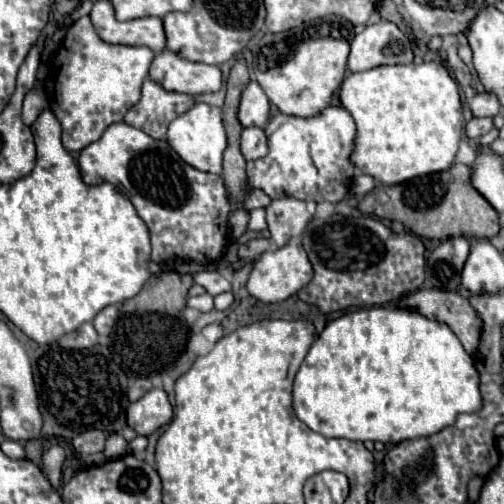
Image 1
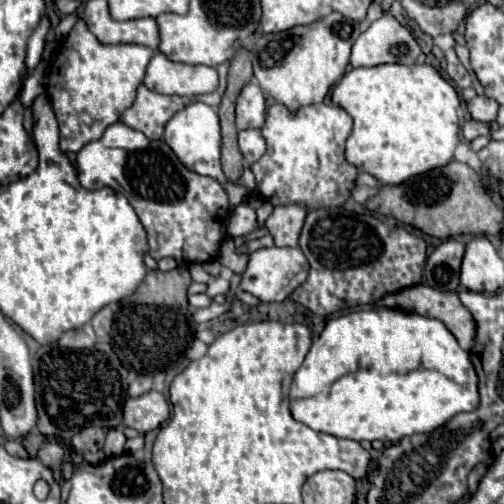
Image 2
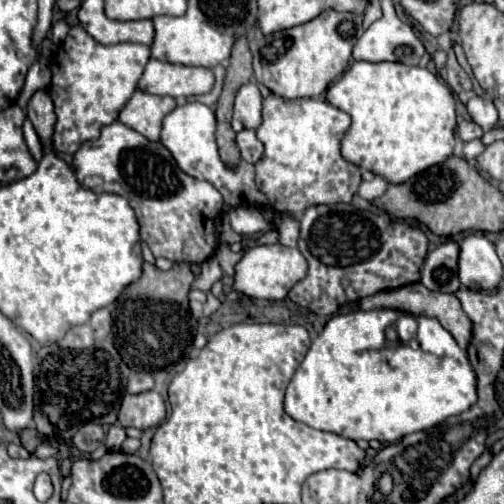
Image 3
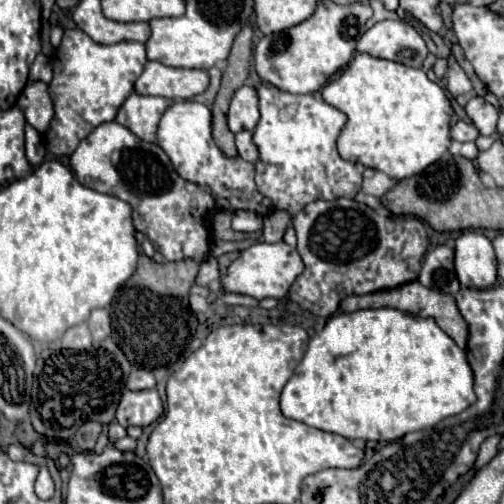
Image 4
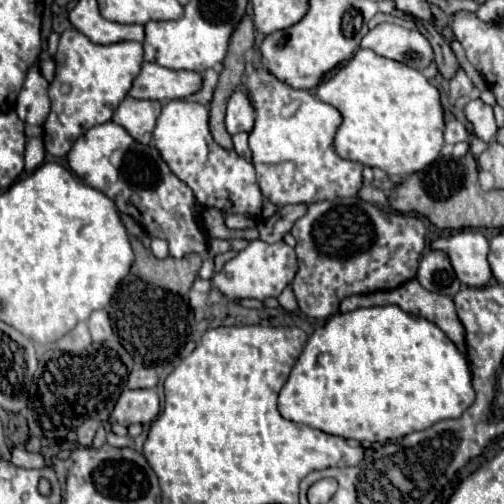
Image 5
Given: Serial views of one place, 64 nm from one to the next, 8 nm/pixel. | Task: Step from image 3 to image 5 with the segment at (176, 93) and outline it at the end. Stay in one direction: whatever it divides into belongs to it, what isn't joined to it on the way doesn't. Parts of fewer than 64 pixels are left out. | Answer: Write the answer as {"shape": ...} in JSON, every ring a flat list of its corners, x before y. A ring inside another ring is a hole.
{"shape":[[144,62,142,72,132,84,132,98,170,102,196,94,202,88,202,74,188,70,170,70,156,62]]}

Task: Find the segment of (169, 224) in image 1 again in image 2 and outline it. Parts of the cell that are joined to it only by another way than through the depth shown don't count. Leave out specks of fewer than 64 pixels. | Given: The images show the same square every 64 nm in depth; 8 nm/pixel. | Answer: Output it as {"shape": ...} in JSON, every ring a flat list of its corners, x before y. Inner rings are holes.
{"shape":[[122,122,110,124,102,138,96,142,86,144,78,156,76,156,76,168,78,168,78,178,80,184,88,190,98,190,98,188,112,188,128,198,132,208,136,210,142,226,146,228,148,234,148,244,150,244,150,256,154,260,160,258,174,258,176,262,196,262,204,264,210,262,218,256,220,242,226,236,226,214,230,210,228,196,220,182,212,180,210,176,200,176,192,170,188,170,178,156,168,148,164,140,148,140,142,132,128,128]]}

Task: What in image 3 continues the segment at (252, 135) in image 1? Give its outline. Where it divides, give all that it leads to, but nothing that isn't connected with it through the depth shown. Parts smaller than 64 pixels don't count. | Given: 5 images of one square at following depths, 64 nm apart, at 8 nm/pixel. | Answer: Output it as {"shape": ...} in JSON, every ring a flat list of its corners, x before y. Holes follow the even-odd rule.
{"shape":[[244,130,244,132,238,132,236,136,236,144,240,148,240,154,246,162,250,164,256,164,262,154,264,154,264,146,260,144,260,140,256,138,256,132,254,130]]}

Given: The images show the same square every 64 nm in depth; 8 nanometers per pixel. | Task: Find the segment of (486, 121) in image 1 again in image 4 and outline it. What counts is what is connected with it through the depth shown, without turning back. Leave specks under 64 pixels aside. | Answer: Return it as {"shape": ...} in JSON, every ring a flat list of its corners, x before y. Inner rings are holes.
{"shape":[[454,122,452,124,452,130,450,130,450,136,452,140,458,140,458,142,468,142,468,140,476,140,480,136,478,128,474,124,468,124,468,122]]}

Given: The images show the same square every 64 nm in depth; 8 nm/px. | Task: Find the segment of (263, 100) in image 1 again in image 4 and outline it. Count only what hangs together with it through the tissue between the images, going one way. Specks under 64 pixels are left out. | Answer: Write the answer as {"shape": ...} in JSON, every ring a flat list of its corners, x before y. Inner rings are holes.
{"shape":[[242,86,240,90,236,90,236,94,232,98,230,112,228,112,228,126,232,132,254,130,258,120,260,120,260,112,258,112,256,88]]}

